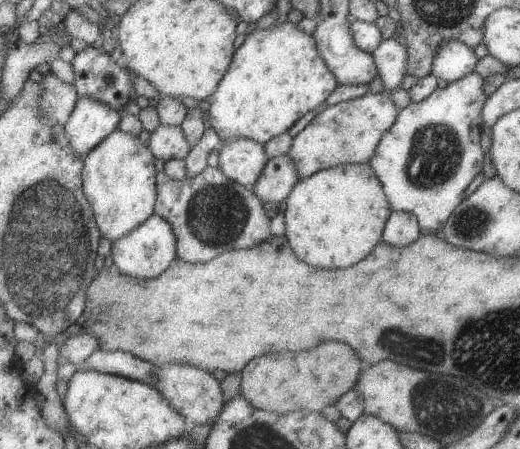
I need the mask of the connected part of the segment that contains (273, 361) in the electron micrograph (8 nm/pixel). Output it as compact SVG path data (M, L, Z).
M323 342L311 350L291 352L285 356L259 356L247 362L240 374L240 396L254 409L277 414L296 410L320 412L327 404L354 388L357 375L363 369L357 354L343 342Z

